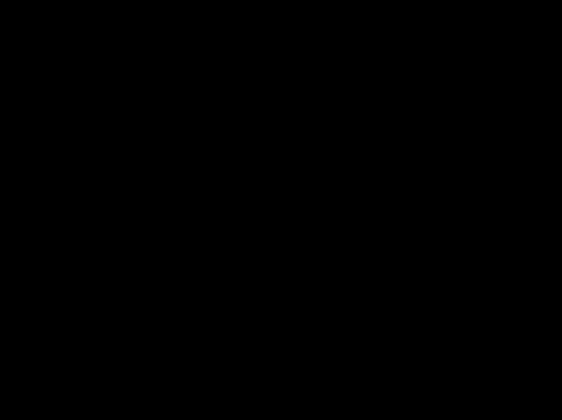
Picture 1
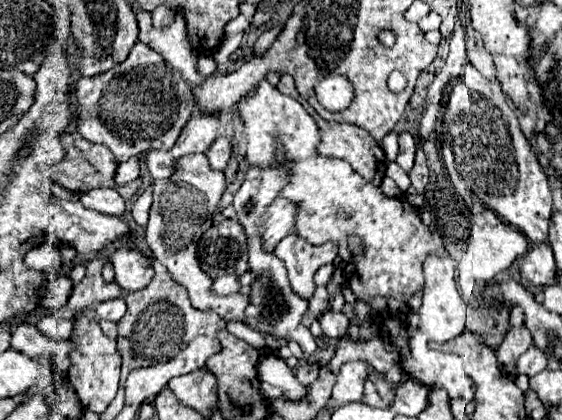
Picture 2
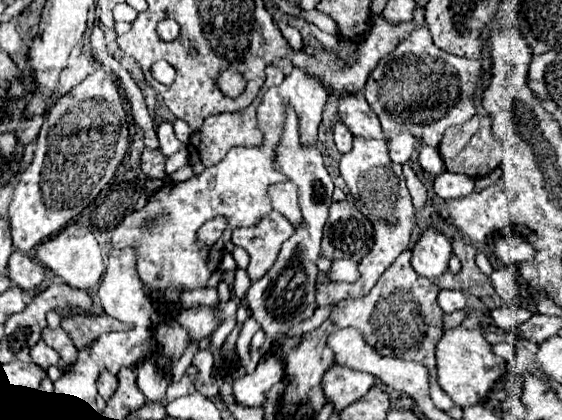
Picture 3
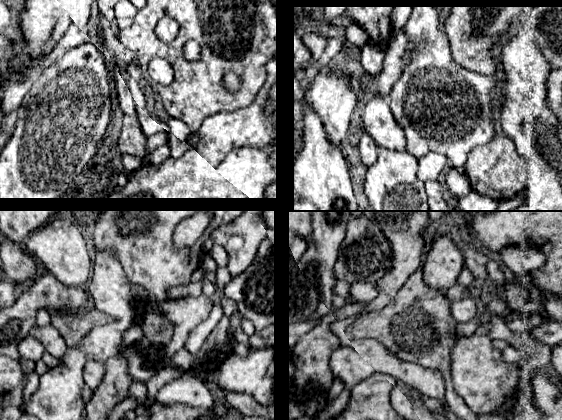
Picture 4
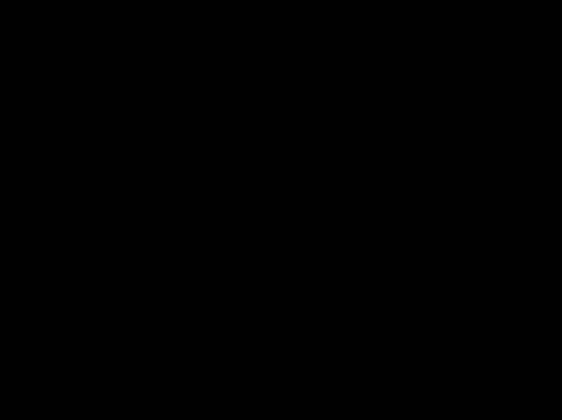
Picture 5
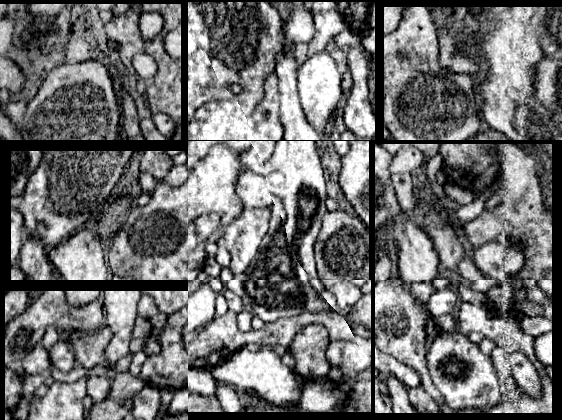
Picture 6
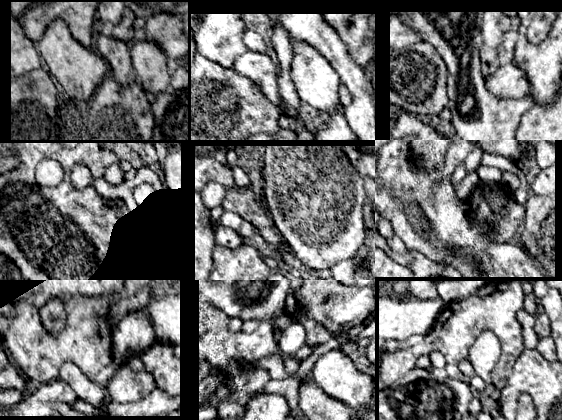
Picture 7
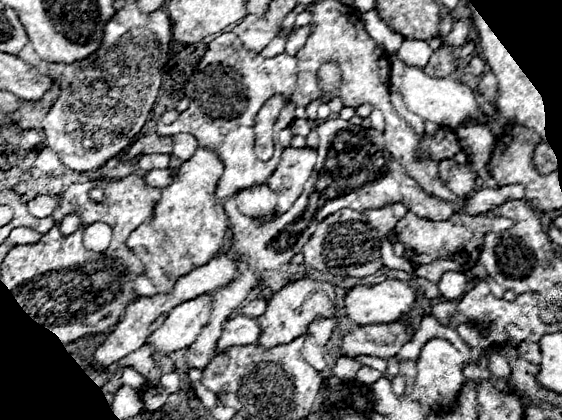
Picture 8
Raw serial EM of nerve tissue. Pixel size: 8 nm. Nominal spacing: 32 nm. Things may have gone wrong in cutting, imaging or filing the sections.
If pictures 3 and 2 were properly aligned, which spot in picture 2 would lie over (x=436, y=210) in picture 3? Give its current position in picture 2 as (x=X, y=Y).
(x=123, y=225)

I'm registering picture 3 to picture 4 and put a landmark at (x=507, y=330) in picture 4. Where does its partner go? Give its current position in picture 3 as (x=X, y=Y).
(x=495, y=323)

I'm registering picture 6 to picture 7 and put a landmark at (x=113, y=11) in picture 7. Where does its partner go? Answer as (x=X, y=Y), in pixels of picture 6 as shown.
(x=12, y=297)

